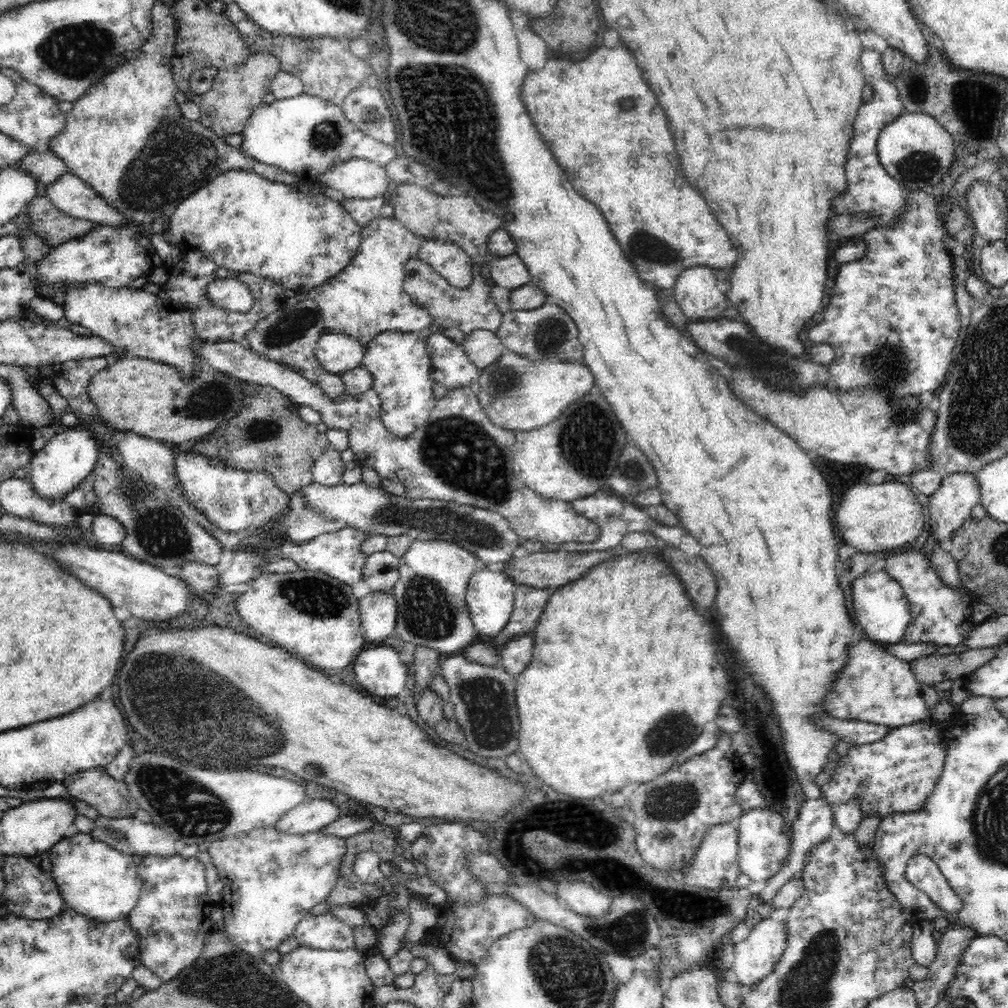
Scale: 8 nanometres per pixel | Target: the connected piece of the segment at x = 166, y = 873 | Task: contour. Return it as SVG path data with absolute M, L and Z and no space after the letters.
M178 853L166 857L150 854L142 857L138 864L138 875L143 878L143 892L140 894L139 902L130 911L129 926L139 936L138 958L141 964L159 976L162 982L174 980L184 971L184 968L188 968L200 958L204 940L212 931L208 916L216 903L206 894L207 882L204 865L196 856L184 858Z

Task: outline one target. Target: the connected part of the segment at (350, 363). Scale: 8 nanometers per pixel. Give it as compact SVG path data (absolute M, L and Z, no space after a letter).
M324 332L315 347L315 355L326 372L343 375L362 365L366 348L351 337Z

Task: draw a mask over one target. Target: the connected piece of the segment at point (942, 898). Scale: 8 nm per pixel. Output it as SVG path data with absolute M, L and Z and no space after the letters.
M912 856L905 870L905 879L938 903L944 911L953 913L960 910L963 902L946 881L941 868L929 856Z

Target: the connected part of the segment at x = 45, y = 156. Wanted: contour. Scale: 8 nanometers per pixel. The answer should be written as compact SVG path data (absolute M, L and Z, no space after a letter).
M49 148L44 152L32 152L17 161L20 168L36 176L36 181L42 184L52 184L68 172L64 160L58 158Z

